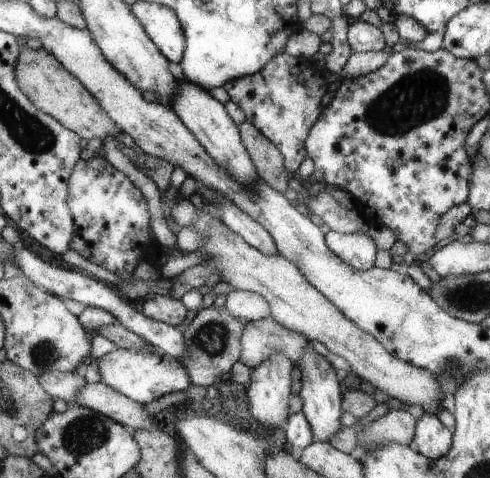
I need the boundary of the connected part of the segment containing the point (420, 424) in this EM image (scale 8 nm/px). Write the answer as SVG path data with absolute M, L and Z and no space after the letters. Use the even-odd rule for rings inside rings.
M422 412L417 417L412 442L414 449L432 460L447 455L454 444L454 434L434 413Z

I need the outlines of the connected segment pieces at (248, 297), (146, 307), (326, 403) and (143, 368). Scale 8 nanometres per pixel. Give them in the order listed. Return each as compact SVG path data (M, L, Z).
M233 290L227 294L225 307L244 322L259 321L271 316L271 305L260 294Z
M153 295L143 300L143 313L152 320L175 327L186 320L186 306L182 300L168 295Z
M312 344L303 349L302 358L296 362L296 365L298 364L302 370L302 388L299 393L303 400L302 412L309 422L315 441L329 443L332 436L340 430L340 414L343 409L340 408L343 406L340 404L342 390L336 380L336 372L326 358L322 358L314 352Z
M117 348L116 351L101 356L98 361L100 362L101 381L104 384L143 405L165 394L186 392L193 384L187 369L178 360L146 349L141 351L140 349Z

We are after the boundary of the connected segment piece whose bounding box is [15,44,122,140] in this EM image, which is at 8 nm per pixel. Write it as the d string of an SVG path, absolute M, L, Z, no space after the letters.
M26 44L21 46L15 72L19 87L32 100L32 104L53 116L67 129L72 129L72 132L83 136L86 140L96 137L104 140L110 135L120 138L122 132L118 130L118 126L108 116L97 98L92 96L84 84L68 72L63 63L44 47L34 50Z

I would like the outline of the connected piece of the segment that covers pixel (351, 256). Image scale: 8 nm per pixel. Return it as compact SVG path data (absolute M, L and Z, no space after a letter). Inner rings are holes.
M328 231L326 234L328 248L336 256L352 265L352 268L367 271L374 266L376 258L376 244L372 239L362 233L339 233Z

